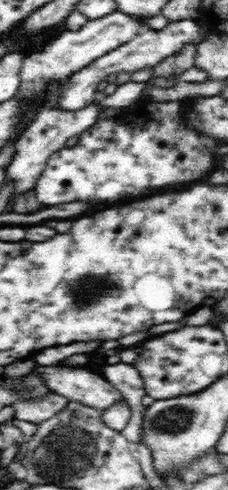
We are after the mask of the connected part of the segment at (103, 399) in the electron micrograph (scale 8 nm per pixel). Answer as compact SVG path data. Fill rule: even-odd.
M37 364L33 368L33 373L49 386L50 391L89 407L104 410L124 399L116 387L85 366L71 368Z

